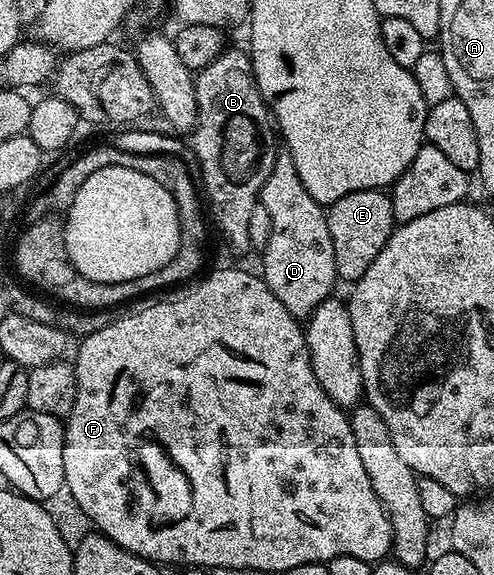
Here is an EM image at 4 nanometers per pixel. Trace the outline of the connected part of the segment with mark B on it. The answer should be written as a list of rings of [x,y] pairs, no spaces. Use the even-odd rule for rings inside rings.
[[[225,47],[224,51],[218,54],[218,58],[210,62],[210,66],[201,68],[195,73],[194,79],[198,118],[196,127],[190,133],[190,139],[192,139],[190,148],[201,164],[202,192],[206,197],[207,207],[208,204],[212,207],[212,216],[216,219],[225,242],[240,252],[249,251],[250,210],[254,210],[254,206],[260,199],[260,191],[262,186],[266,186],[266,178],[274,168],[278,151],[278,136],[274,131],[274,120],[258,90],[252,73],[252,58],[245,49],[243,52],[240,48]]]

